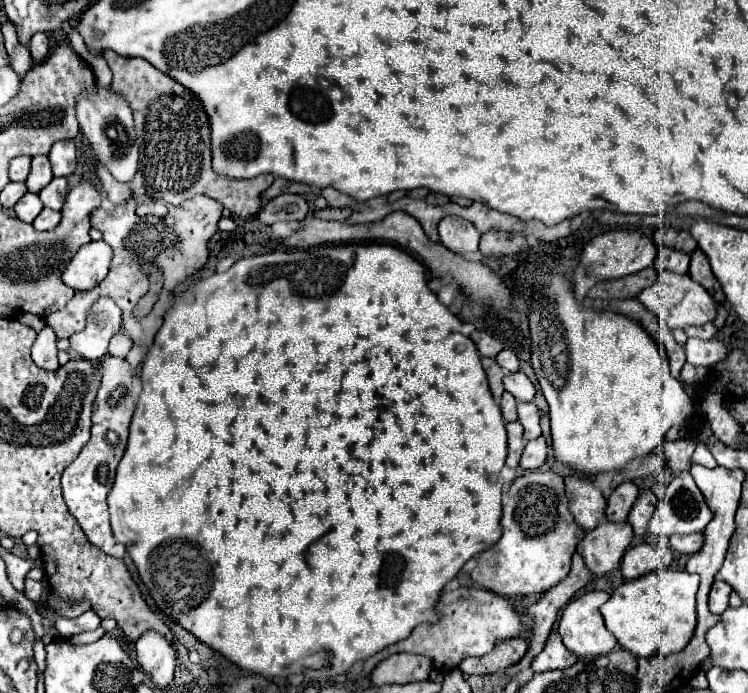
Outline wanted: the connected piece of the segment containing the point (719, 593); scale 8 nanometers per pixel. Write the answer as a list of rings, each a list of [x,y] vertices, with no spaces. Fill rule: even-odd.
[[[716,580],[712,584],[708,606],[710,606],[710,610],[714,614],[722,614],[728,608],[728,596],[730,596],[730,592],[732,592],[732,588],[726,582],[722,582],[722,580]]]

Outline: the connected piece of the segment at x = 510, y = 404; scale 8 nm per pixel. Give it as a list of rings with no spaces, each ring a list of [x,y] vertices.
[[[504,392],[502,402],[500,402],[500,408],[502,408],[502,416],[504,416],[506,422],[514,422],[516,420],[516,404],[518,402],[514,400],[514,396],[508,394],[508,392]]]

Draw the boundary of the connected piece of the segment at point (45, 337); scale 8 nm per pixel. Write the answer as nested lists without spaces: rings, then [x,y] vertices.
[[[46,326],[34,346],[32,346],[32,360],[36,362],[36,366],[44,368],[44,370],[58,370],[58,356],[56,356],[58,348],[56,348],[56,336],[54,330],[50,330],[50,326]]]

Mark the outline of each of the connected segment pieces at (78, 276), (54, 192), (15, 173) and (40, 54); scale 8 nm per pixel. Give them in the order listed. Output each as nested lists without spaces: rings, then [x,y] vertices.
[[[104,240],[90,242],[78,250],[78,254],[66,266],[62,280],[74,290],[90,290],[98,286],[110,266],[112,250]]]
[[[54,178],[46,188],[40,190],[40,200],[46,208],[52,208],[52,210],[62,210],[64,202],[66,202],[66,194],[68,194],[68,188],[66,188],[66,178]]]
[[[18,156],[10,162],[10,180],[14,182],[24,182],[30,174],[30,162],[32,158],[30,156]]]
[[[36,32],[30,40],[30,54],[34,60],[44,60],[48,56],[48,36],[44,32]]]

